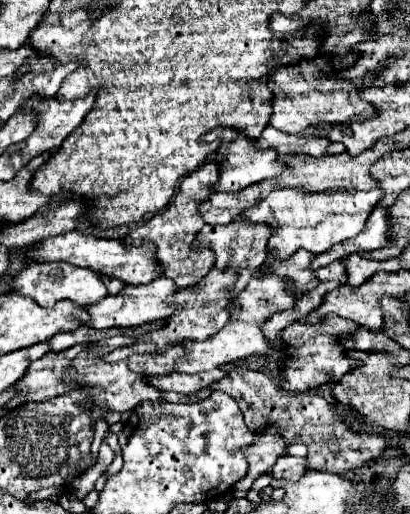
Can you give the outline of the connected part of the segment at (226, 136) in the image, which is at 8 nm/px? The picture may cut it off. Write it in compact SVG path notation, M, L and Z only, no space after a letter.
M216 127L214 131L206 133L202 141L214 141L216 137L222 141L218 147L220 181L214 185L216 191L238 191L238 189L244 189L268 177L276 177L286 171L286 163L280 161L280 155L276 149L254 149L254 139L246 137L234 127Z

